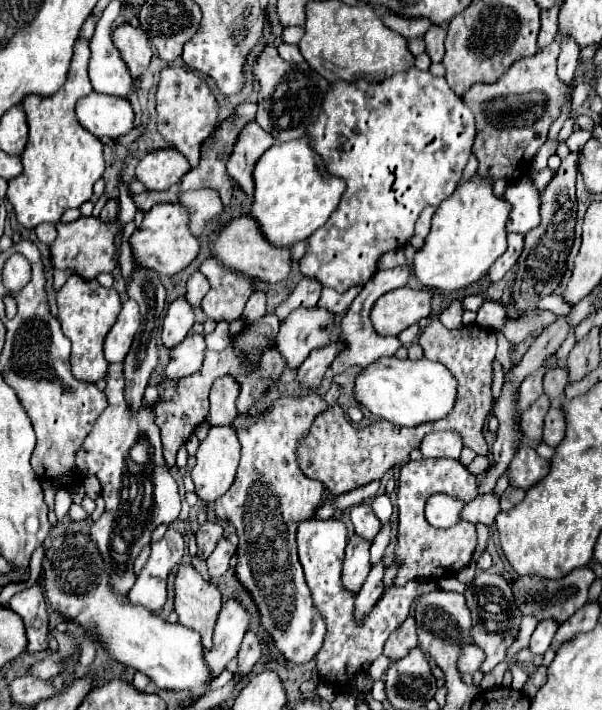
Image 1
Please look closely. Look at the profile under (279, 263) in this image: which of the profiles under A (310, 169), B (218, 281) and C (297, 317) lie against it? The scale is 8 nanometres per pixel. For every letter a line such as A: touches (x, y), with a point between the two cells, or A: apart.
A: touches (265, 237)
B: touches (232, 269)
C: apart

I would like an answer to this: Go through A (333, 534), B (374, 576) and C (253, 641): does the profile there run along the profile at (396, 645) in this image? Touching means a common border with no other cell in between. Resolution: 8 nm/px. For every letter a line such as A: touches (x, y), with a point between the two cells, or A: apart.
A: touches (392, 632)
B: apart
C: apart

